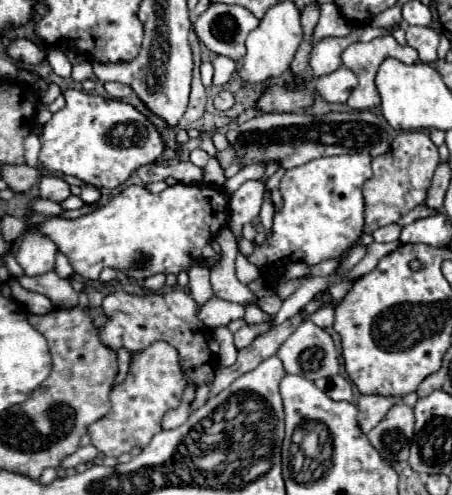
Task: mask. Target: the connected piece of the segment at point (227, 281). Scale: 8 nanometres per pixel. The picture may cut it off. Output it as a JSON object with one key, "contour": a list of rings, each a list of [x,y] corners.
{"contour":[[[221,230],[215,238],[221,246],[219,258],[209,266],[211,270],[211,286],[215,290],[215,296],[237,302],[237,304],[249,304],[257,301],[257,298],[249,292],[246,284],[237,280],[235,276],[235,258],[237,258],[237,244],[235,236],[229,230]]]}

